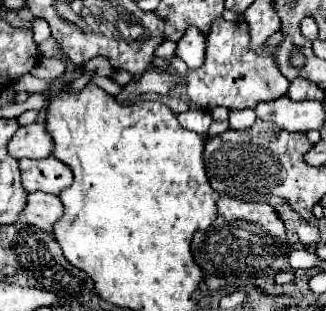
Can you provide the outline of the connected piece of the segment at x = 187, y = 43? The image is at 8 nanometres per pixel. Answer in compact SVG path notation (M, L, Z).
M190 27L190 31L186 31L186 35L176 43L176 55L190 69L198 69L204 63L204 53L206 53L204 35L202 31L194 31L194 27Z

